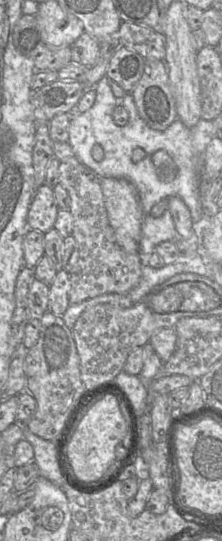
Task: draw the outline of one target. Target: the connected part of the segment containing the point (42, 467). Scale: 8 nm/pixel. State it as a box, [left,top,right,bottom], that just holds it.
[17,422,64,487]

